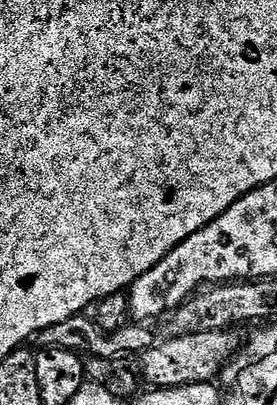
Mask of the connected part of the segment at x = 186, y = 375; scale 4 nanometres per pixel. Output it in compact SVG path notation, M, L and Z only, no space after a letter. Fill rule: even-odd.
M235 330L196 331L192 335L176 335L165 341L157 342L155 347L143 352L144 367L142 379L149 388L167 389L169 387L185 387L199 383L215 384L216 374L224 366L235 360L242 339L235 335ZM149 383L149 384L148 384Z

